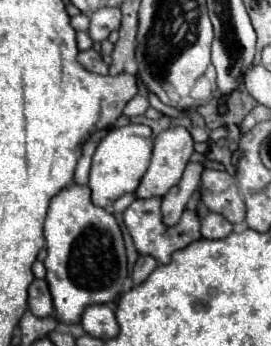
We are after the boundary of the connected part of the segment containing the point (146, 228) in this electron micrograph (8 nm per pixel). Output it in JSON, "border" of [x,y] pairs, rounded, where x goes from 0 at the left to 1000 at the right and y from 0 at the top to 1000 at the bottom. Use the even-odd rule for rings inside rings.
{"border":[[[506,572],[491,578],[491,590],[454,613],[454,642],[498,699],[498,717],[513,734],[535,734],[535,740],[565,740],[587,763],[624,763],[631,751],[631,734],[720,694],[742,688],[742,671],[734,671],[734,624],[727,613],[705,613],[705,607],[683,607],[668,636],[646,647],[646,653],[587,653],[587,613],[594,613],[594,572]]]}

